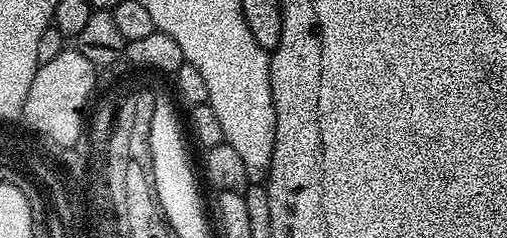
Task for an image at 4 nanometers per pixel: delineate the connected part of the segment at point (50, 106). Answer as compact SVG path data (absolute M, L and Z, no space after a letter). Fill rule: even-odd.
M67 48L55 56L55 60L40 63L35 76L29 80L30 91L28 104L29 118L34 126L45 130L50 137L61 142L71 142L77 137L77 130L83 125L84 118L80 111L85 94L90 94L98 85L98 71L75 48Z

